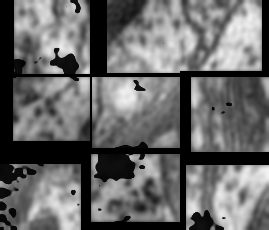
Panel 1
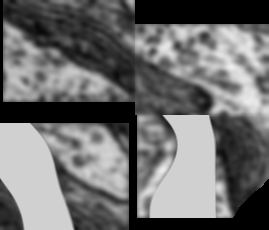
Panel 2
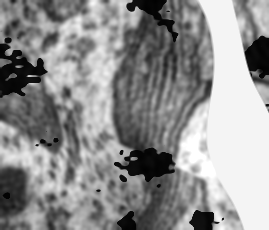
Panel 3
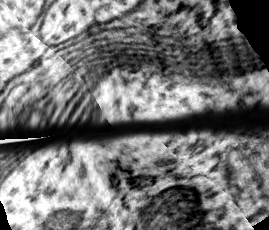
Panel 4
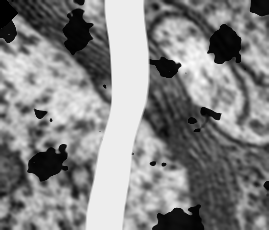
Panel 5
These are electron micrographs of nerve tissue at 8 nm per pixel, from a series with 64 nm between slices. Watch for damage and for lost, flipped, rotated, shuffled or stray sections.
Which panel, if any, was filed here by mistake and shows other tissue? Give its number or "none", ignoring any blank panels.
none

